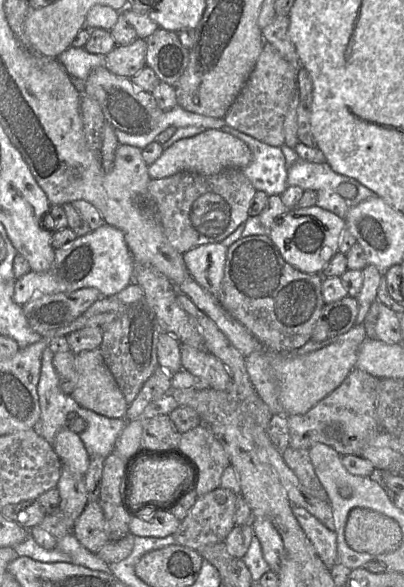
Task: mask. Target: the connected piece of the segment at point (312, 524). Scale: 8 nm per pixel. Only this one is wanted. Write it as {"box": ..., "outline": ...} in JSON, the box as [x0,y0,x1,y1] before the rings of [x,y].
{"box":[294,507,337,569],"outline":[[[294,507],[294,514],[307,538],[328,569],[337,562],[337,535],[306,509]]]}

